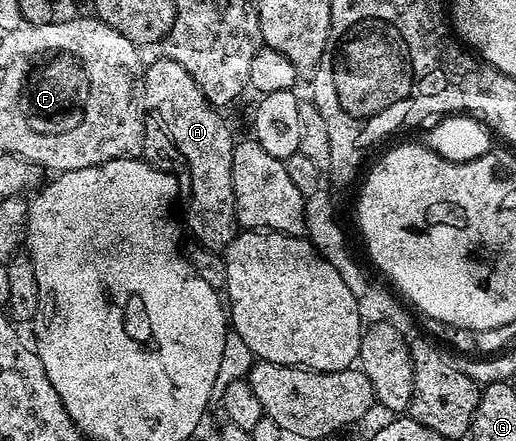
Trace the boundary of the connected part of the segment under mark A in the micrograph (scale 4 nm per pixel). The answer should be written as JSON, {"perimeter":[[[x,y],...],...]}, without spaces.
{"perimeter":[[[161,56],[159,60],[143,70],[144,105],[151,124],[164,129],[180,156],[176,161],[181,169],[178,193],[189,206],[184,221],[198,244],[208,249],[227,250],[238,232],[232,182],[234,136],[220,118],[221,110],[202,95],[198,83],[169,57]]]}

